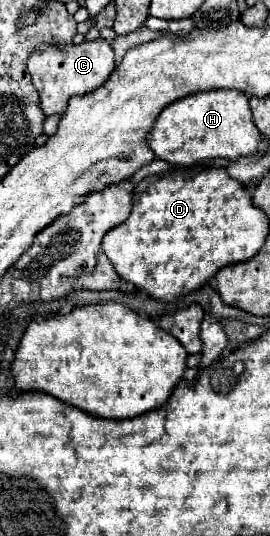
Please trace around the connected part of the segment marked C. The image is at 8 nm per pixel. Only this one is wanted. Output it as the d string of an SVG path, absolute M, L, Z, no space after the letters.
M102 37L94 41L84 41L82 45L68 45L68 43L38 45L28 57L28 71L40 95L40 107L44 115L56 113L62 115L72 95L86 95L104 85L104 81L114 71L114 51L110 43Z

